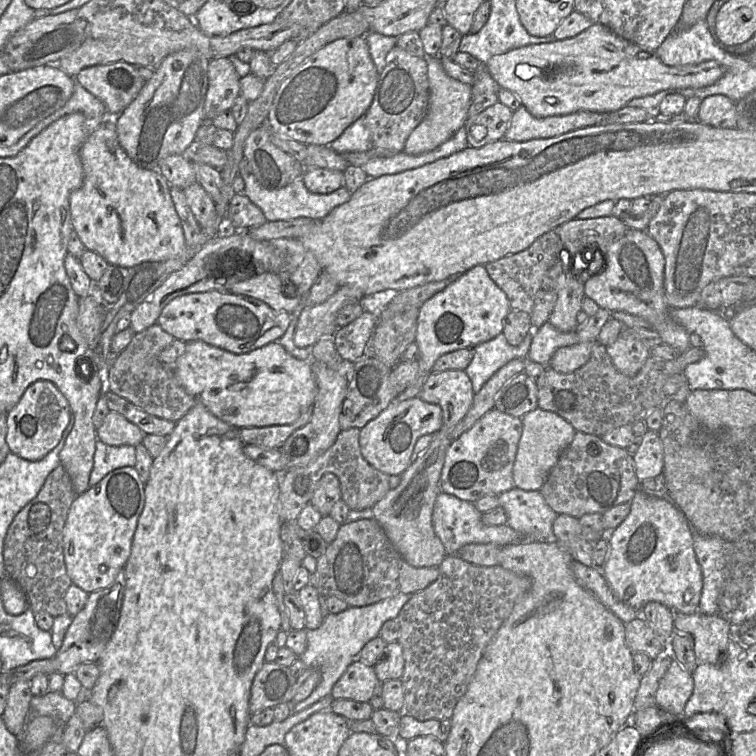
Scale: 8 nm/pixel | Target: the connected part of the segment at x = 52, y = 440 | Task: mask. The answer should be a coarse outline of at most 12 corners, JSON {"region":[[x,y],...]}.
{"region":[[50,381],[31,384],[7,414],[13,454],[39,461],[71,409]]}

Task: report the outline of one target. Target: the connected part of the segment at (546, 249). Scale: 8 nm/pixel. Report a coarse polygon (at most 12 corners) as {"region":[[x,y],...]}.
{"region":[[555,230],[485,266],[510,307],[532,313],[564,243]]}

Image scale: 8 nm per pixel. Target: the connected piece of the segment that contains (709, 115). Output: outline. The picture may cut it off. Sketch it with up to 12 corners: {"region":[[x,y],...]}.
{"region":[[725,95],[701,101],[697,120],[737,128],[736,103]]}

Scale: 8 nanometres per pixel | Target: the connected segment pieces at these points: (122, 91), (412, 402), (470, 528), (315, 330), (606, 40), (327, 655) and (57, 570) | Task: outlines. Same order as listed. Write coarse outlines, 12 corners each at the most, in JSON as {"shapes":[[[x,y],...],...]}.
{"shapes":[[[125,62],[83,68],[75,80],[105,105],[126,109],[145,83]],[[392,401],[360,429],[365,460],[387,475],[442,426],[438,404]],[[440,492],[432,524],[447,555],[467,544],[506,546],[523,538],[488,526],[475,504]],[[339,286],[321,304],[304,307],[294,333],[297,347],[334,339],[336,316],[364,297]],[[601,24],[484,66],[536,117],[712,85]],[[413,594],[328,613],[298,658],[321,680],[300,712],[331,695],[366,643]],[[61,465],[14,517],[5,572],[29,609],[67,613],[63,529],[76,497]]]}

